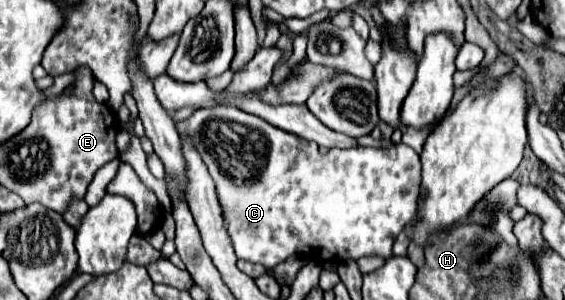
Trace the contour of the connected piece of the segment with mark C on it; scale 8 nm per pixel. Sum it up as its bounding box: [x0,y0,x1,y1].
[178,104,420,268]

